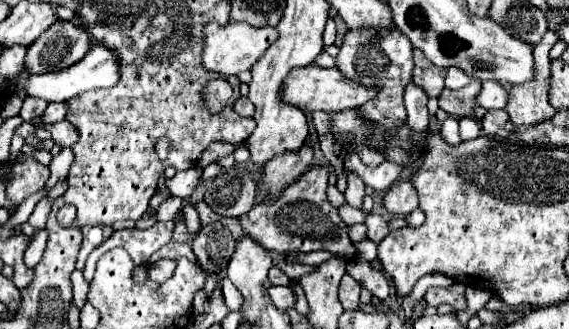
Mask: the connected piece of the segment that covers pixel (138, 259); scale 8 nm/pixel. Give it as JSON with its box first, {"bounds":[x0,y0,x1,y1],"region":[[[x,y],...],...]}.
{"bounds":[83,221,173,281],"region":[[[167,221],[167,223],[155,223],[153,227],[149,229],[121,229],[121,231],[115,231],[105,243],[101,243],[87,259],[85,263],[85,269],[83,269],[83,275],[85,275],[85,281],[91,281],[93,273],[95,273],[95,263],[97,259],[109,251],[109,249],[115,249],[115,247],[123,247],[131,259],[135,261],[135,265],[143,265],[159,247],[163,247],[165,243],[171,241],[171,233],[173,233],[173,221]]]}

